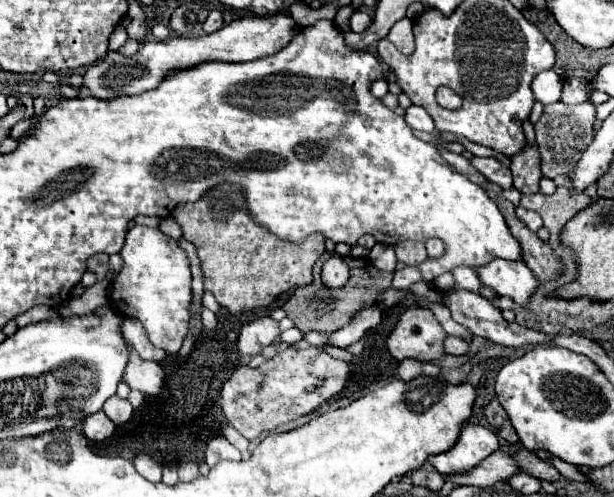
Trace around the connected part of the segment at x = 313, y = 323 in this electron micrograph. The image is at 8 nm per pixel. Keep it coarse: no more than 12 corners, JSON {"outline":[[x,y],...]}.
{"outline":[[346,257],[350,281],[296,289],[284,311],[302,333],[334,333],[392,285],[392,273],[368,259]]}

